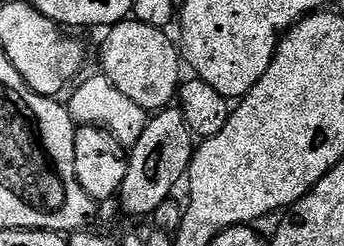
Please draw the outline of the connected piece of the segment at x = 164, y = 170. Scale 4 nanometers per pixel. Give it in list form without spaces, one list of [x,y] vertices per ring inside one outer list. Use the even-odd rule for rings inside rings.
[[[172,105],[154,112],[147,120],[145,133],[137,137],[137,145],[130,147],[126,156],[127,172],[117,194],[122,210],[124,207],[131,215],[154,216],[157,205],[172,198],[174,191],[171,190],[178,183],[180,186],[191,166],[192,154],[193,136],[185,125],[185,117],[178,106]]]

